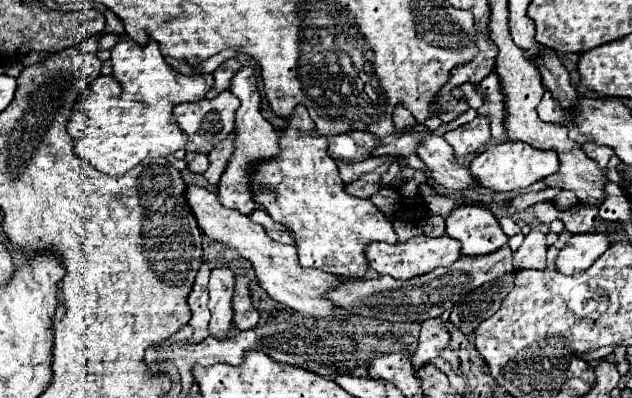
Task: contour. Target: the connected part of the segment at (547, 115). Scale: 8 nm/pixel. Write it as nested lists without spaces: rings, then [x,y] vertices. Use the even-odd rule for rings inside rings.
[[[545,91],[545,97],[542,97],[537,107],[537,113],[542,121],[565,123],[565,115],[563,115],[563,111],[561,111],[561,105],[551,97],[549,91]]]

